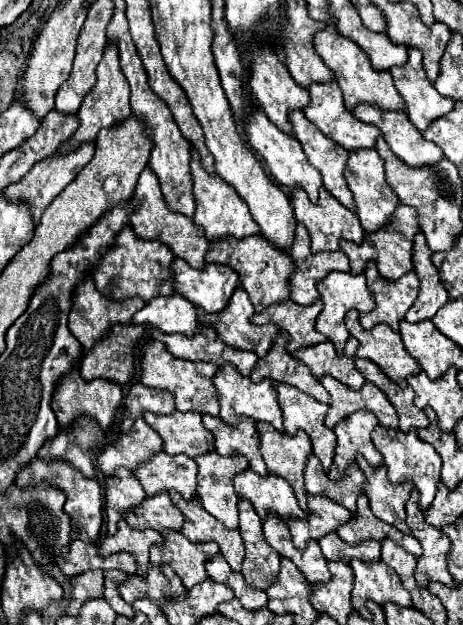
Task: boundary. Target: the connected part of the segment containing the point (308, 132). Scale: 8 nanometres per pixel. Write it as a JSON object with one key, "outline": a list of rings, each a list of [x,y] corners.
{"outline":[[[302,111],[290,113],[290,123],[294,125],[296,139],[302,143],[304,153],[308,155],[308,161],[322,173],[324,187],[334,195],[346,209],[352,213],[356,211],[354,197],[348,189],[348,183],[344,179],[344,169],[348,161],[348,151],[336,145],[330,137],[320,133],[312,121],[306,119]]]}

